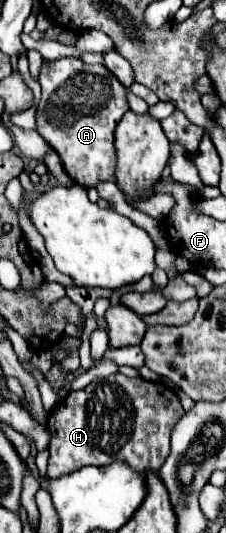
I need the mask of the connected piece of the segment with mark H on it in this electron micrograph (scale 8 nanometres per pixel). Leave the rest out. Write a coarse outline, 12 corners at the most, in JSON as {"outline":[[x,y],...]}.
{"outline":[[96,378],[50,410],[46,474],[160,470],[184,408],[162,382]]}

